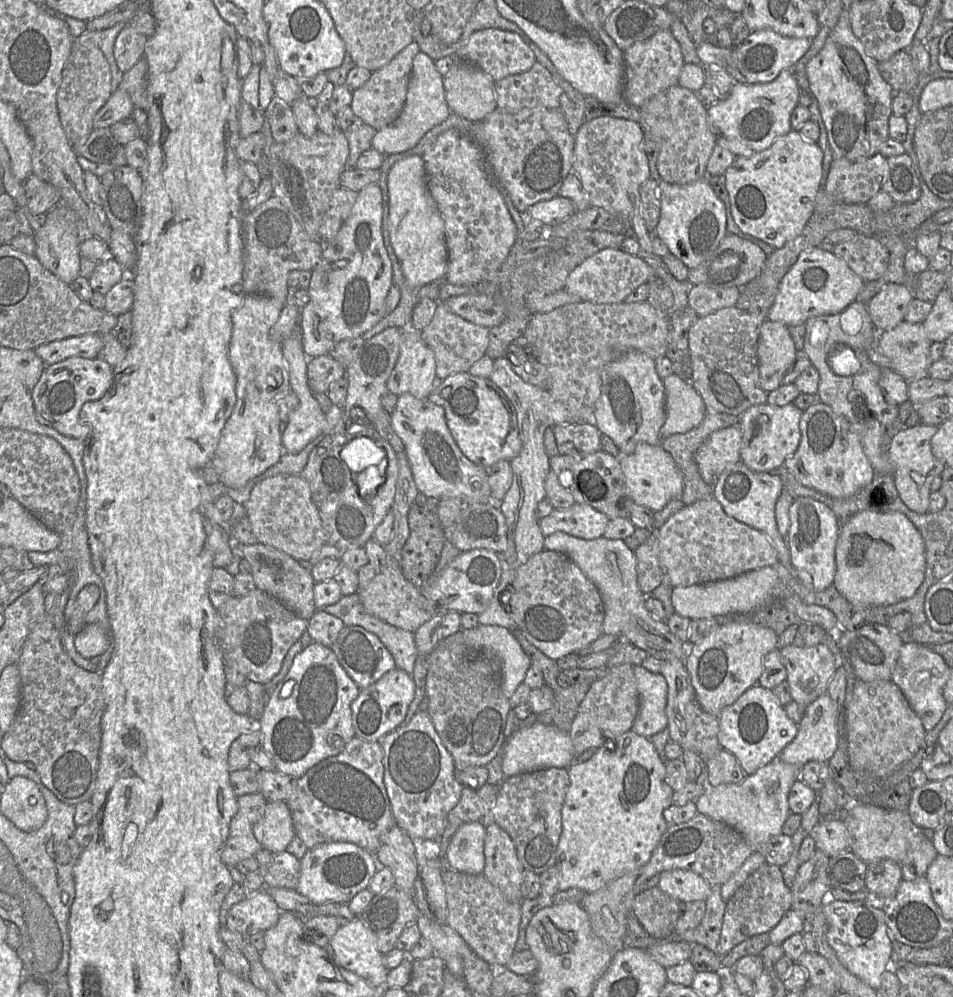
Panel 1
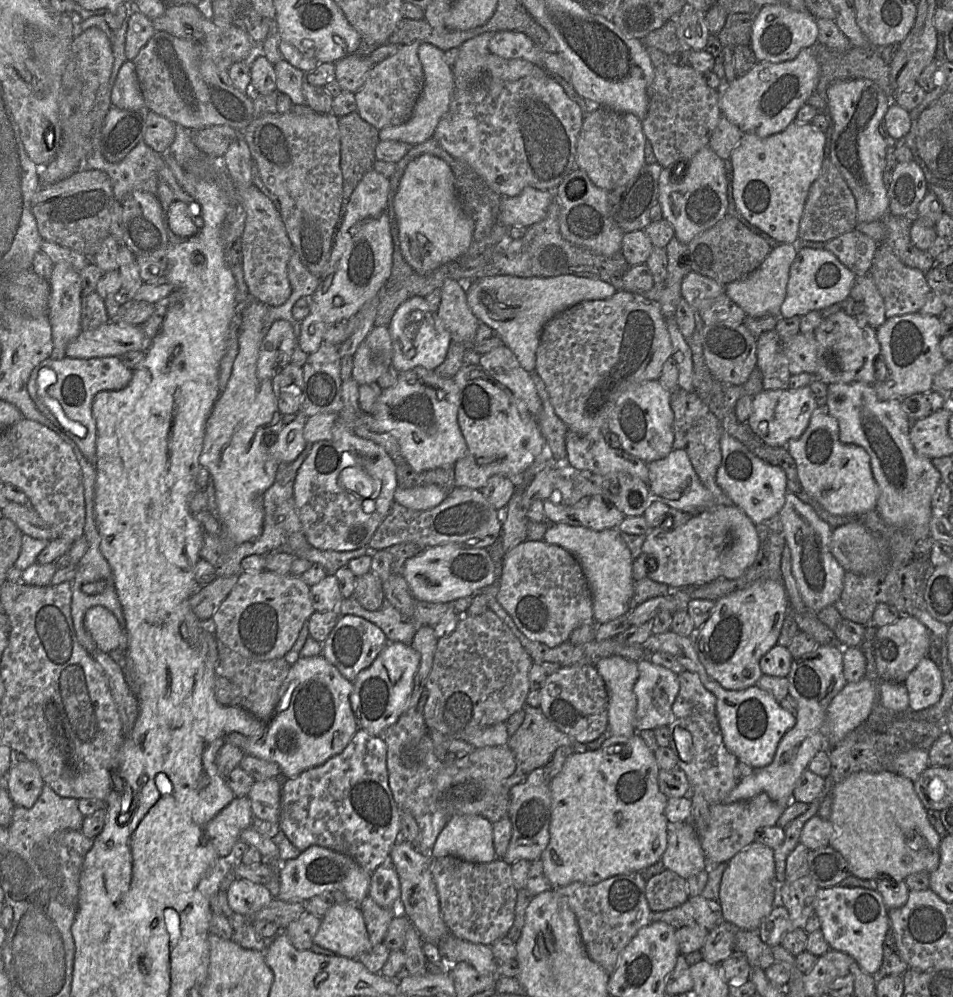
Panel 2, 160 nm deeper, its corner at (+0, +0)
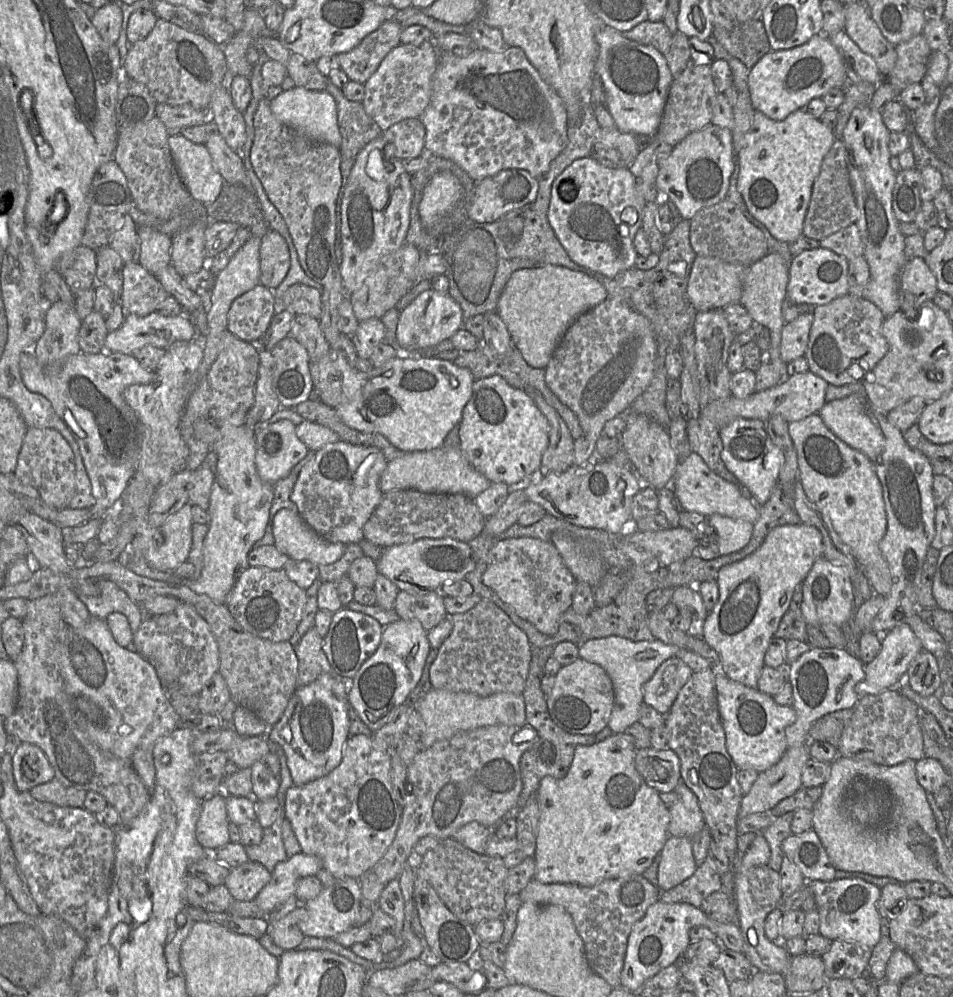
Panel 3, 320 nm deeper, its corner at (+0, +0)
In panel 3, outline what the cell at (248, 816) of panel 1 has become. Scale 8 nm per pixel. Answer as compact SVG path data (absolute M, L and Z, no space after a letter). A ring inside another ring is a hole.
M221 792L207 797L196 824L197 841L208 852L214 852L230 842L225 795Z

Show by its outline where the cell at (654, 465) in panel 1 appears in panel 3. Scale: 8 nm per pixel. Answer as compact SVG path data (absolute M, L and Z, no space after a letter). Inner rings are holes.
M693 452L678 464L671 487L682 506L688 512L697 512L706 517L720 514L742 519L754 524L758 519L758 506L752 499L744 497L738 487L715 474L697 453Z

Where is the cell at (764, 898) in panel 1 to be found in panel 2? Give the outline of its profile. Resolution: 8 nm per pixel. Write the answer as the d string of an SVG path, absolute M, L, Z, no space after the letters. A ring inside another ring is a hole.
M721 921L711 931L699 950L703 961L719 965L734 952L734 936L739 928L727 921Z

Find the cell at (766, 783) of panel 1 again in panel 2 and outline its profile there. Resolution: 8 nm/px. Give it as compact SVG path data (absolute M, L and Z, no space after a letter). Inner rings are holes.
M819 645L814 651L793 659L787 679L789 695L797 702L796 725L780 740L773 761L740 779L723 803L731 804L751 799L759 793L767 793L779 804L789 805L793 800L797 780L816 753L826 749L826 737L822 733L826 711L832 699L847 684L843 673L843 647Z

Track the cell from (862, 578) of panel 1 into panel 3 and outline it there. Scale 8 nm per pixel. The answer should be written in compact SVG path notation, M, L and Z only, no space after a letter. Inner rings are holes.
M804 523L777 526L761 546L744 559L723 566L716 576L719 598L713 610L699 626L697 635L719 655L725 675L749 688L758 688L758 679L764 665L764 656L779 623L787 611L796 587L803 582L814 562L824 550L821 532Z

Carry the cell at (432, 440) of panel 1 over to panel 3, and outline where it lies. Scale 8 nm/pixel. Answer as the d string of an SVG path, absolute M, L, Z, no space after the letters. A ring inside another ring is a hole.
M337 352L335 363L342 375L342 391L347 397L347 402L335 409L336 414L355 430L383 435L402 452L443 446L449 432L461 422L475 381L467 368L422 355L397 356L367 373L351 367L343 353Z

